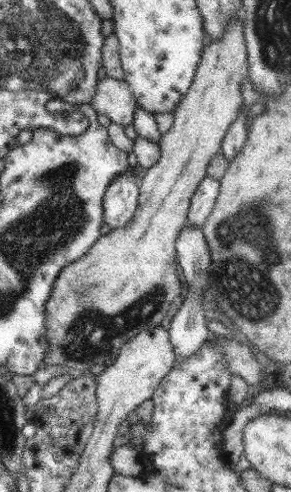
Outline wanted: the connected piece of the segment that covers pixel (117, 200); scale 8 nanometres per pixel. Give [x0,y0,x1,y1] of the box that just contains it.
[103,167,140,230]

